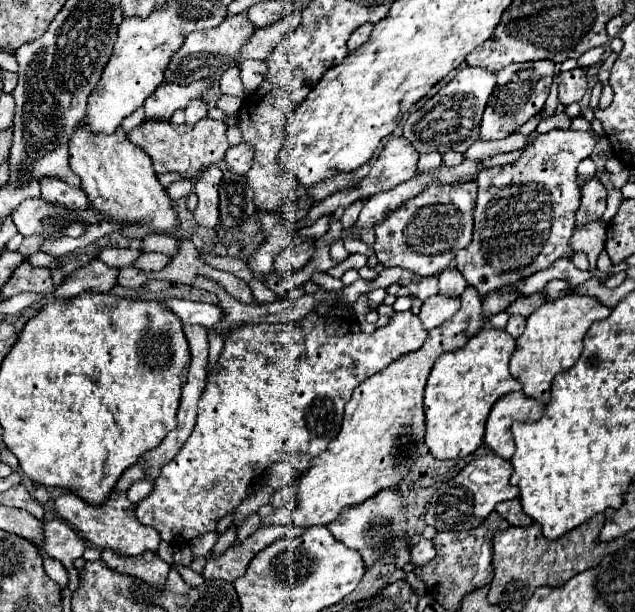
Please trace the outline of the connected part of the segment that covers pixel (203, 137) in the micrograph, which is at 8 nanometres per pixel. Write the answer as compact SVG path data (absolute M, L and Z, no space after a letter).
M203 118L195 124L181 124L181 126L167 120L145 120L143 124L139 124L129 132L131 136L129 140L141 146L149 154L153 162L153 170L157 174L177 172L183 178L193 180L199 172L203 172L203 168L217 164L225 158L225 152L229 150L225 132L227 132L227 124L211 118Z

